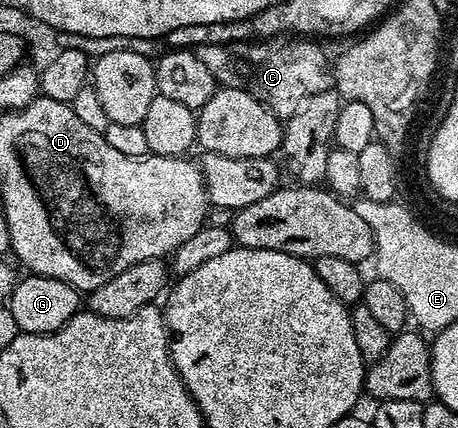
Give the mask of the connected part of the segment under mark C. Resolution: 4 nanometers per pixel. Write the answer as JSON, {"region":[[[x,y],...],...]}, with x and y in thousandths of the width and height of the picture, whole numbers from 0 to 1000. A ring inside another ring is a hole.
{"region":[[[605,84],[566,93],[502,93],[493,103],[450,103],[424,121],[480,201],[520,206],[563,234],[605,276],[624,280],[686,220],[727,199],[721,136],[690,93],[664,84]]]}

